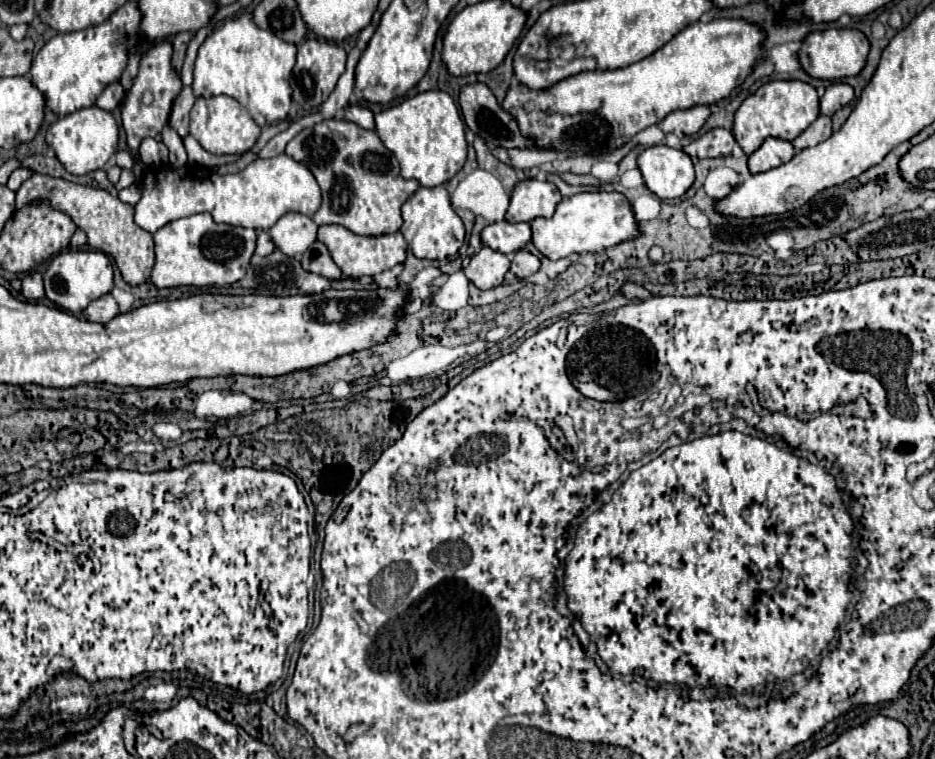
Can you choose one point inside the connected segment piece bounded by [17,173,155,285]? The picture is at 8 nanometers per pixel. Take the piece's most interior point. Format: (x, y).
(109, 225)

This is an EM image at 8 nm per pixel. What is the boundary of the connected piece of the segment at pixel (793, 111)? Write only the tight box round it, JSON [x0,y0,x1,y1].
[733,81,819,155]

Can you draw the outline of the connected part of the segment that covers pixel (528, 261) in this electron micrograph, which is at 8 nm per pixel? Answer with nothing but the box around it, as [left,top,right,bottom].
[511,251,539,279]

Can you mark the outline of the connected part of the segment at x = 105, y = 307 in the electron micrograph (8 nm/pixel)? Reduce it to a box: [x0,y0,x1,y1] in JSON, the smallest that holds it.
[83,293,119,323]

